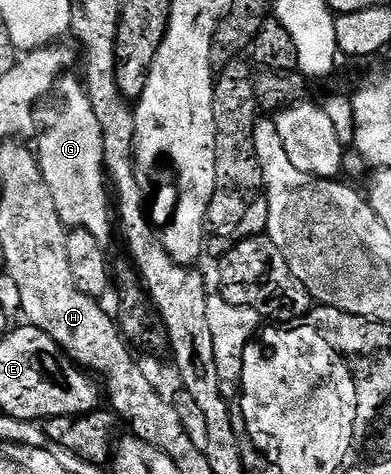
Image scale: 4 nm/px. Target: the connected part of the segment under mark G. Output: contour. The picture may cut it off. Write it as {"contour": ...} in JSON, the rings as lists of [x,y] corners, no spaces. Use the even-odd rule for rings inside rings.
{"contour":[[[67,75],[58,82],[55,106],[42,110],[41,125],[38,134],[39,149],[37,156],[39,166],[45,175],[45,183],[49,183],[49,191],[53,191],[53,203],[57,203],[57,215],[63,220],[68,230],[87,229],[93,239],[104,243],[110,242],[111,227],[113,231],[113,197],[109,192],[109,182],[103,167],[103,140],[101,126],[97,124],[97,115],[93,115],[93,103],[89,103],[87,90],[83,88],[78,76]]]}

